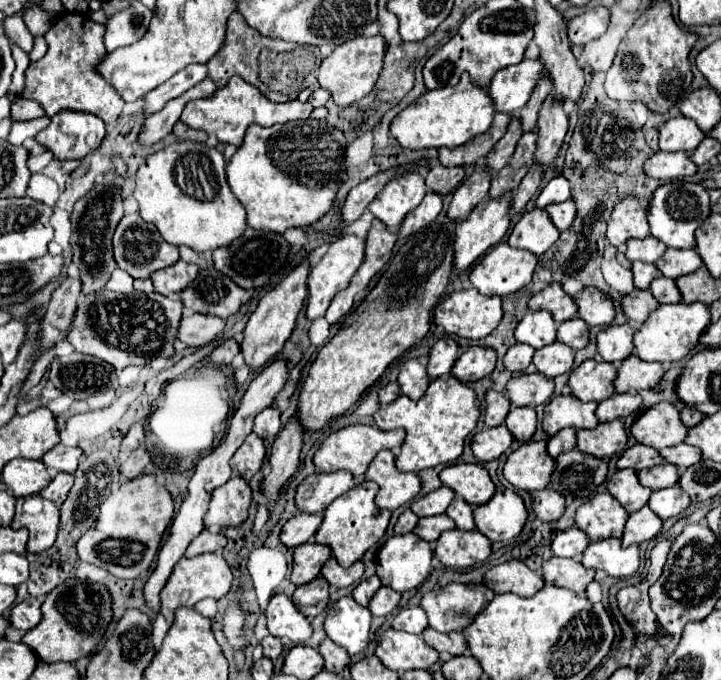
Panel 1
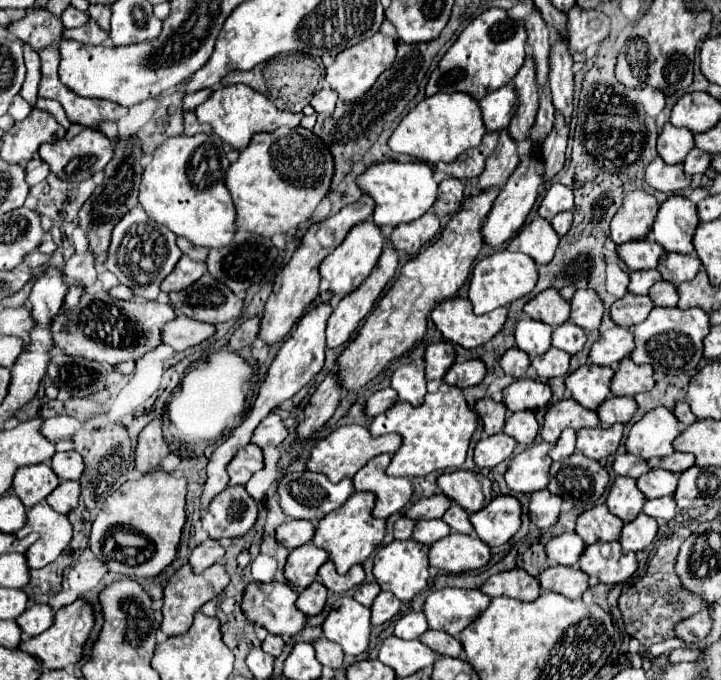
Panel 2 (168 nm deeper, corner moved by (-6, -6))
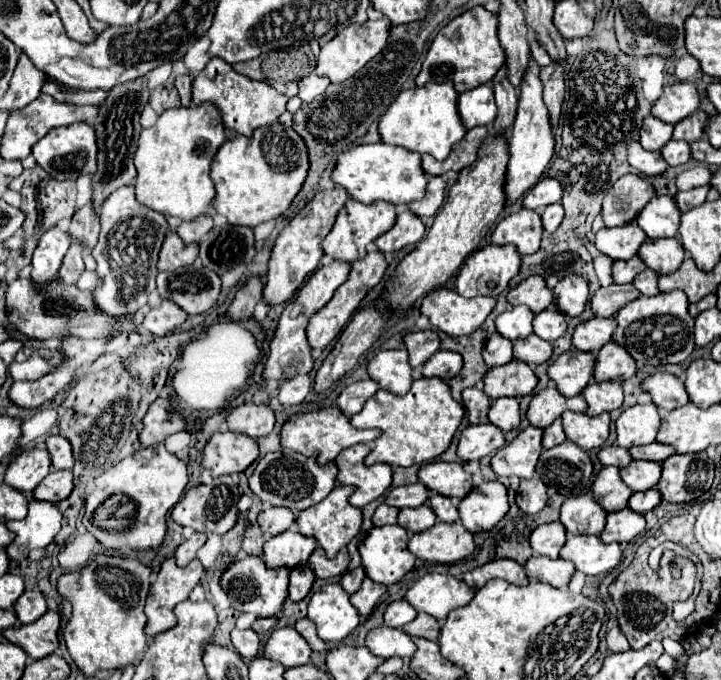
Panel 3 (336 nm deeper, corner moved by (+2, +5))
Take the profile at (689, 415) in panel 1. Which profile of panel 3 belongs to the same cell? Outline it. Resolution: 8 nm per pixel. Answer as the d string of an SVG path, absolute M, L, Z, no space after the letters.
M667 372L649 376L643 382L643 388L653 396L653 402L657 404L661 414L667 414L689 402L683 382L679 382L679 378L675 378L673 374L667 374Z

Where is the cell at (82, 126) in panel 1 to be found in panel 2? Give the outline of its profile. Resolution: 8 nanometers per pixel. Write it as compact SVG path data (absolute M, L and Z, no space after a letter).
M73 125L67 131L65 139L61 139L59 143L41 145L39 155L49 165L51 173L55 173L59 179L65 179L65 181L71 181L71 183L81 183L81 181L93 177L113 157L111 141L105 135L101 135L101 131L93 131L91 127L83 127L83 125Z

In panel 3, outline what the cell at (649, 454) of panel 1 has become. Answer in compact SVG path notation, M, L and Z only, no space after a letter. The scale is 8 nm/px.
M607 446L601 448L597 452L597 458L603 466L617 466L617 468L625 468L625 464L631 464L633 458L629 456L629 450L621 448L621 446Z

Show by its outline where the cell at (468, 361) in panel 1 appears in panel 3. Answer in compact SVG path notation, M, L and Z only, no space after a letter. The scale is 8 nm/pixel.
M439 350L435 352L423 366L423 376L427 378L443 378L449 380L453 376L457 376L463 368L463 356L457 352L449 352L449 350Z

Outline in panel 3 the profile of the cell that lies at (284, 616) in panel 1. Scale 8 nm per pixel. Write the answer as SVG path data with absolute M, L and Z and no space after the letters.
M247 556L231 564L231 568L221 576L221 586L229 594L235 610L251 612L257 618L269 618L269 616L279 616L283 612L283 604L289 596L287 578L289 578L287 568L267 568L261 558Z

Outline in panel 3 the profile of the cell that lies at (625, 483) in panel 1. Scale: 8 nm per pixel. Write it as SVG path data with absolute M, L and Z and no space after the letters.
M605 466L597 474L597 478L591 484L591 492L597 504L601 504L607 512L617 512L625 508L631 496L631 490L623 484L619 476L619 468L613 468L613 466Z

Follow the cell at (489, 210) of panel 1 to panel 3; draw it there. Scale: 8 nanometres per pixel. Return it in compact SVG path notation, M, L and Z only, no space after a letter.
M531 60L529 68L523 76L523 82L521 82L517 118L515 118L515 124L513 124L511 134L507 138L509 164L507 164L505 186L503 186L507 206L517 202L517 198L521 198L525 192L529 192L539 182L539 178L543 176L543 172L553 156L555 140L553 140L553 130L549 124L549 112L547 112L547 106L543 104L543 98L541 98L541 90L543 90L543 84L539 80L539 66L535 60Z

